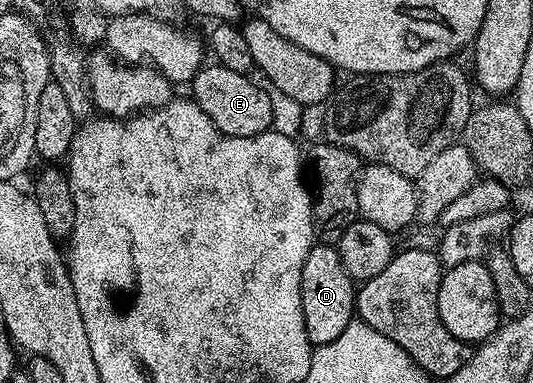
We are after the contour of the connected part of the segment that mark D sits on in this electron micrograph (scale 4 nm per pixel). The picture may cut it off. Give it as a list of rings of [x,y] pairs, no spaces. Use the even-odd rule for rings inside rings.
[[[318,243],[308,251],[302,272],[302,310],[304,327],[311,346],[332,343],[356,317],[356,282],[344,271],[337,248],[330,243]]]

